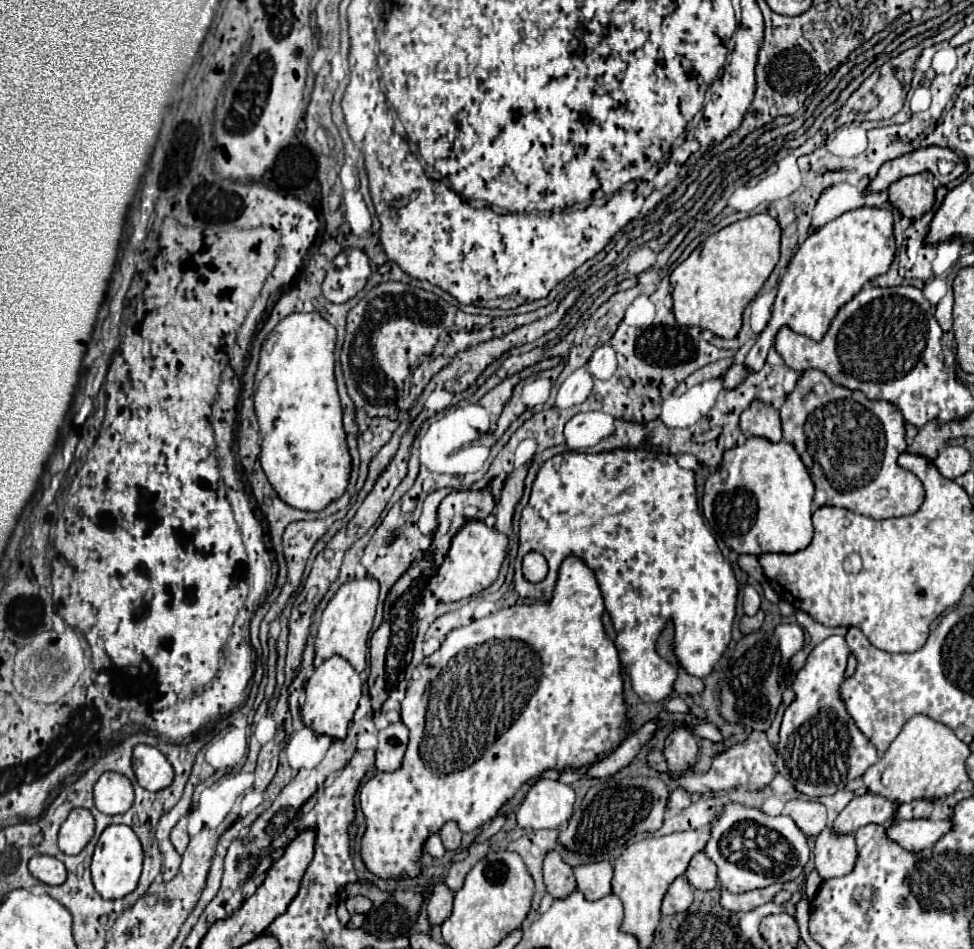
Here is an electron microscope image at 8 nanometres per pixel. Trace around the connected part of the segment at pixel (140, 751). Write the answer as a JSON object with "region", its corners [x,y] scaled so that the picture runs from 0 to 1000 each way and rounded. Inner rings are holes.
{"region":[[[142,784],[138,788],[136,805],[138,805],[138,813],[140,813],[140,820],[142,820],[142,826],[146,830],[154,832],[154,835],[162,835],[162,832],[175,828],[177,822],[179,822],[177,805],[158,786]]]}

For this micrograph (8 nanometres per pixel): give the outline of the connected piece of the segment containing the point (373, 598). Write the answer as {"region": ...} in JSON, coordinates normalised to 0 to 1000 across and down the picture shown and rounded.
{"region":[[[372,609],[372,611],[361,611],[345,624],[345,628],[339,632],[335,639],[331,653],[326,658],[326,668],[324,668],[324,689],[331,695],[341,693],[343,689],[355,693],[368,708],[376,704],[376,687],[378,687],[378,670],[386,645],[386,634],[388,634],[388,613],[384,609]]]}

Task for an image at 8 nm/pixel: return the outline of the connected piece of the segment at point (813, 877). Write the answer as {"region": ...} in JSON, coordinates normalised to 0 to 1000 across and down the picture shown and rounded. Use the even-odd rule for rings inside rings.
{"region":[[[834,917],[834,919],[832,919],[832,923],[828,925],[828,946],[830,946],[830,950],[838,944],[838,940],[840,940],[840,936],[842,936],[842,932],[844,932],[844,925],[840,923],[840,919],[838,919],[838,917]]]}

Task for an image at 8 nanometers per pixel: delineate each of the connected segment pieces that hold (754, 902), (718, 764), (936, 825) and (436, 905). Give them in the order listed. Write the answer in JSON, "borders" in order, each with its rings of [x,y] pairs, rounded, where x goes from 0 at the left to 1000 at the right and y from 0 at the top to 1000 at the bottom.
{"borders":[[[[793,932],[789,936],[764,940],[764,942],[749,942],[747,938],[741,938],[739,953],[741,953],[741,957],[745,957],[749,961],[770,961],[786,950],[793,950],[801,938],[803,938],[801,932]]],[[[770,771],[770,776],[764,782],[758,782],[749,788],[745,788],[743,792],[735,792],[731,799],[731,807],[725,816],[715,816],[710,811],[706,811],[702,818],[694,820],[692,824],[708,835],[717,835],[717,837],[725,837],[725,835],[741,835],[741,832],[752,832],[756,828],[762,826],[772,826],[776,832],[782,832],[791,826],[791,822],[797,816],[795,803],[793,803],[793,795],[795,788],[789,784],[786,780],[786,771]]],[[[926,864],[912,870],[912,883],[934,898],[945,898],[947,894],[957,894],[975,872],[977,864]]],[[[456,929],[448,932],[444,938],[444,944],[437,953],[439,959],[439,969],[444,976],[454,976],[454,972],[462,965],[464,961],[464,946],[466,942],[460,938],[460,934]]]]}

